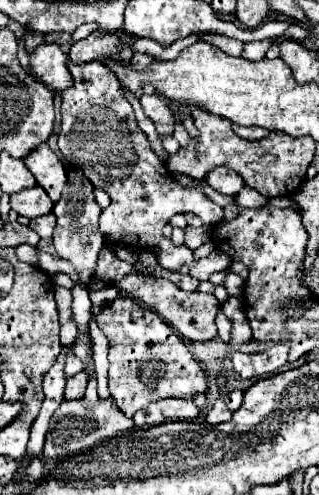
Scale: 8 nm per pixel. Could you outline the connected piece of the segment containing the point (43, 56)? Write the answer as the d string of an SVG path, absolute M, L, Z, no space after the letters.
M41 44L29 56L33 78L45 84L51 92L61 94L71 88L71 72L67 70L67 54L61 52L59 44Z

